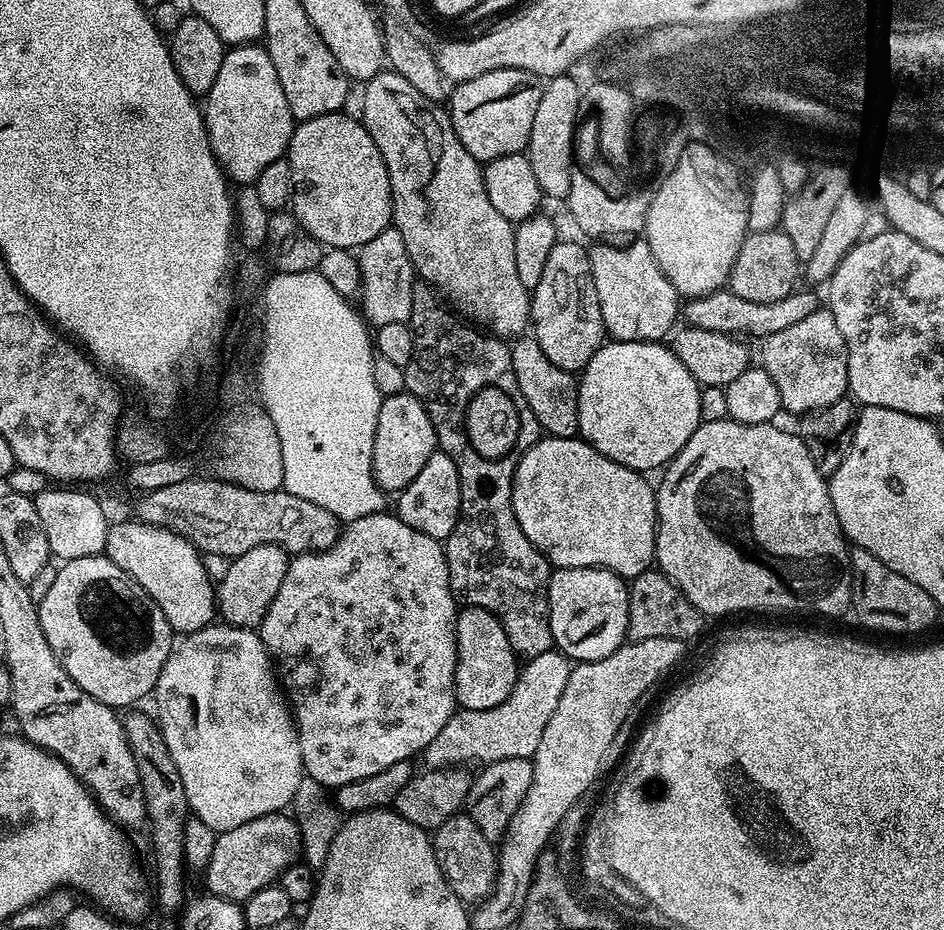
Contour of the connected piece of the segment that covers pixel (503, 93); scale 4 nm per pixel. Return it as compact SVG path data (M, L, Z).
M517 68L490 70L490 74L478 74L478 78L470 78L466 82L455 85L451 89L450 100L451 96L452 125L462 146L466 146L466 150L473 158L487 162L515 152L523 153L527 149L530 130L534 126L534 113L538 111L538 98L542 98L541 77Z

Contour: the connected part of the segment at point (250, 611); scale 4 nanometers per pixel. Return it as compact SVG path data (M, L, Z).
M277 544L254 546L254 550L235 557L215 585L219 619L239 628L259 629L270 602L274 602L274 594L278 594L278 586L282 586L282 578L286 578L289 559L289 553Z

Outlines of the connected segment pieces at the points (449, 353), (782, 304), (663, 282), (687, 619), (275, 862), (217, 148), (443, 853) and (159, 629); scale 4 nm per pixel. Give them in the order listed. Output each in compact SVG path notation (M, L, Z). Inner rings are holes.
M416 283L414 298L410 298L410 310L412 311L410 327L414 334L414 354L408 365L402 369L403 387L411 396L418 398L418 402L422 402L434 426L439 451L445 452L454 462L454 466L458 466L460 479L460 516L456 519L456 525L448 539L443 541L452 592L465 605L485 608L487 612L494 613L498 622L506 630L506 638L512 649L516 651L517 657L525 661L533 660L538 654L546 654L554 648L548 617L550 565L548 559L532 545L530 538L522 534L522 526L518 526L518 518L514 518L512 479L522 454L526 454L526 450L530 450L530 446L534 446L536 441L541 439L540 423L538 418L534 418L530 406L526 406L526 398L522 398L522 390L518 390L518 378L514 378L512 365L512 350L501 337L485 334L479 327L457 318L441 303L430 284ZM486 390L498 390L510 402L514 402L514 408L518 408L518 412L522 412L524 416L524 430L520 436L520 444L516 444L506 458L498 462L486 462L486 466L482 466L482 460L466 444L462 436L464 432L460 430L464 428L464 414L470 404L468 400L478 398Z
M721 290L708 296L693 296L683 305L682 316L689 325L702 330L714 330L729 334L743 334L745 337L757 336L763 338L770 334L778 334L778 330L786 330L786 326L795 326L807 315L822 306L822 298L810 291L793 290L786 298L778 302L749 302L747 298L738 298L738 294ZM740 332L745 332L740 333Z
M636 238L633 244L619 248L616 242L596 242L591 245L588 261L598 290L598 306L602 306L605 333L613 341L660 342L673 331L678 320L678 293L658 266L647 239Z
M649 570L631 577L628 589L628 635L629 641L646 638L670 638L691 642L706 624L705 617L694 607L676 587L676 583L666 573Z
M283 811L271 812L262 818L254 818L242 826L234 826L234 830L226 830L217 835L214 842L214 854L210 854L210 860L202 870L204 884L211 895L227 900L243 902L248 900L250 894L265 888L267 884L275 884L280 875L286 871L291 864L297 863L301 855L300 828L297 821Z
M259 43L254 44L238 44L229 47L222 58L222 66L218 70L218 78L214 78L214 86L210 86L206 99L202 104L202 111L204 113L204 128L208 131L210 138L210 146L212 153L215 154L216 160L224 169L224 175L228 177L229 181L240 184L251 185L258 178L258 174L262 174L262 170L266 170L266 166L270 166L270 162L281 159L287 153L288 143L292 137L292 130L294 127L294 119L290 110L290 105L286 100L286 95L283 94L282 83L278 80L278 73L274 68L274 62L271 61L271 56L268 53L267 47L261 46Z
M467 814L448 816L446 822L442 822L442 826L438 826L431 833L430 839L432 849L436 855L436 861L450 886L450 890L454 890L454 894L458 894L458 898L463 900L465 905L475 906L491 893L496 875L496 857L498 852L494 847L493 841L488 840L486 834L482 834L482 830L478 830L478 826L474 826L474 822Z
M108 556L74 558L61 563L56 569L54 586L50 586L46 598L39 600L38 605L42 630L50 648L66 674L86 694L112 709L128 710L139 705L136 703L155 689L158 674L162 674L162 666L166 666L166 658L174 647L172 627L166 622L166 614L158 610L154 598L150 598L126 570L114 566Z

